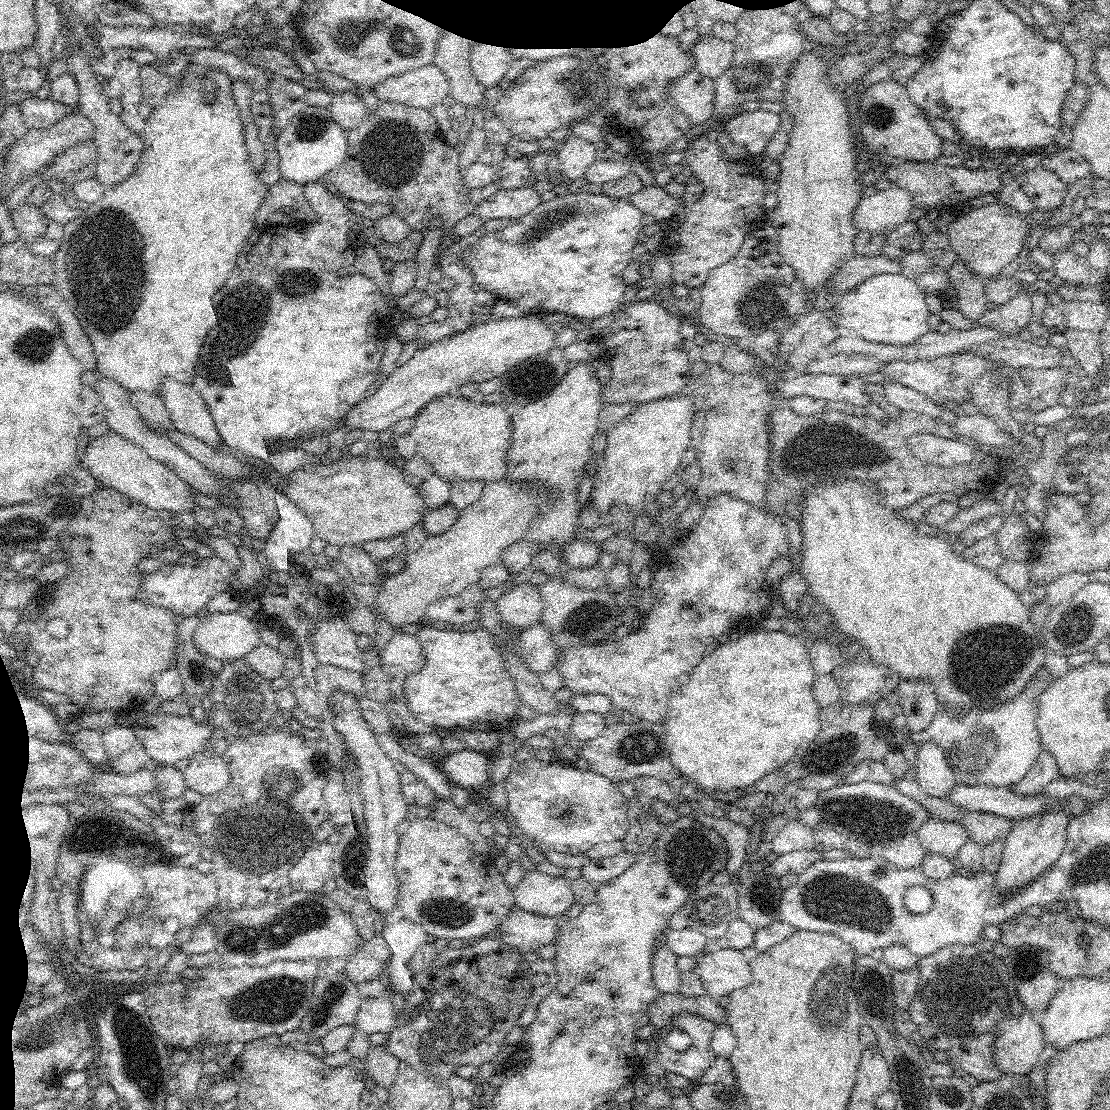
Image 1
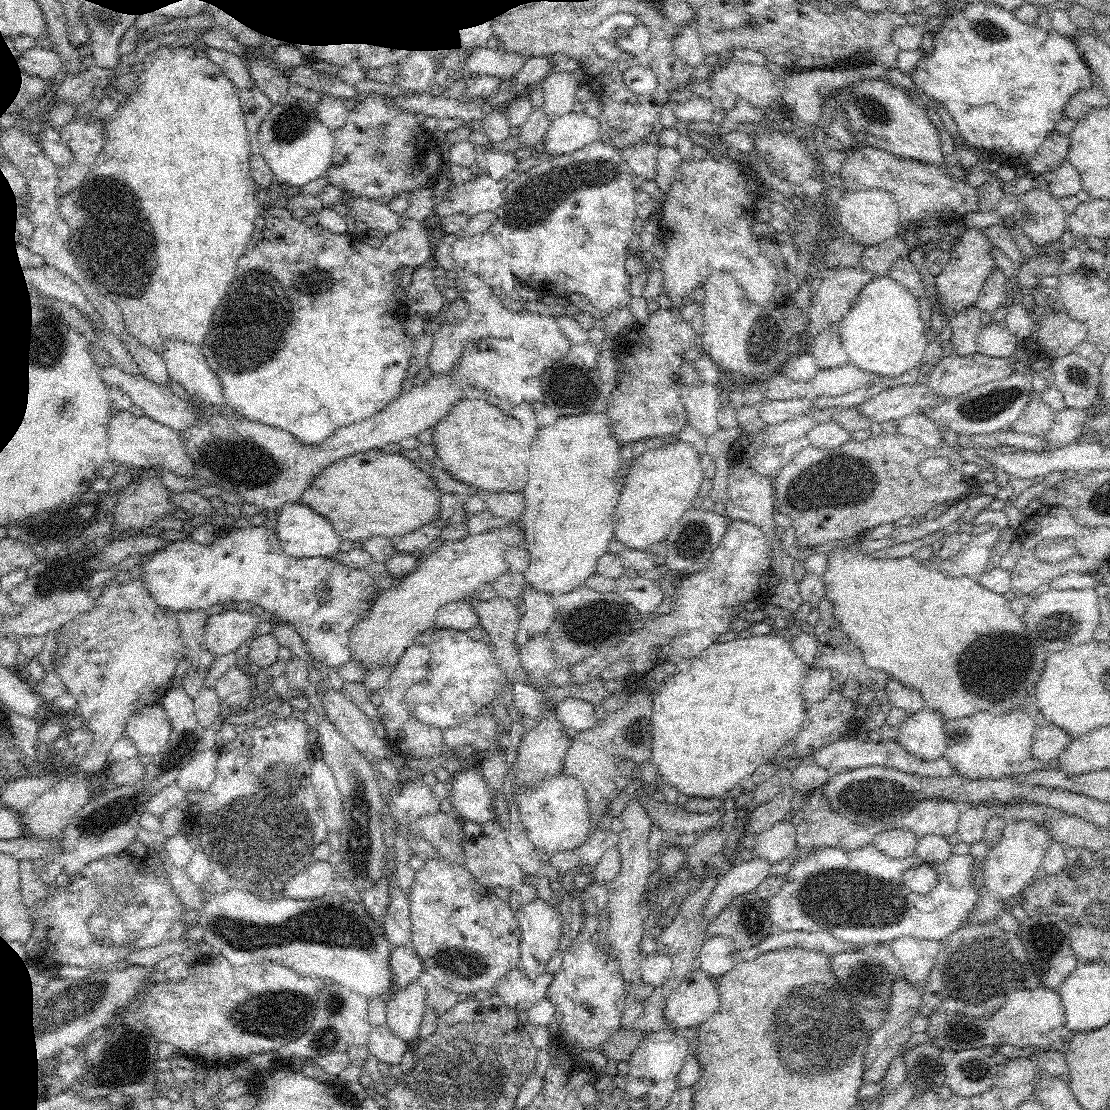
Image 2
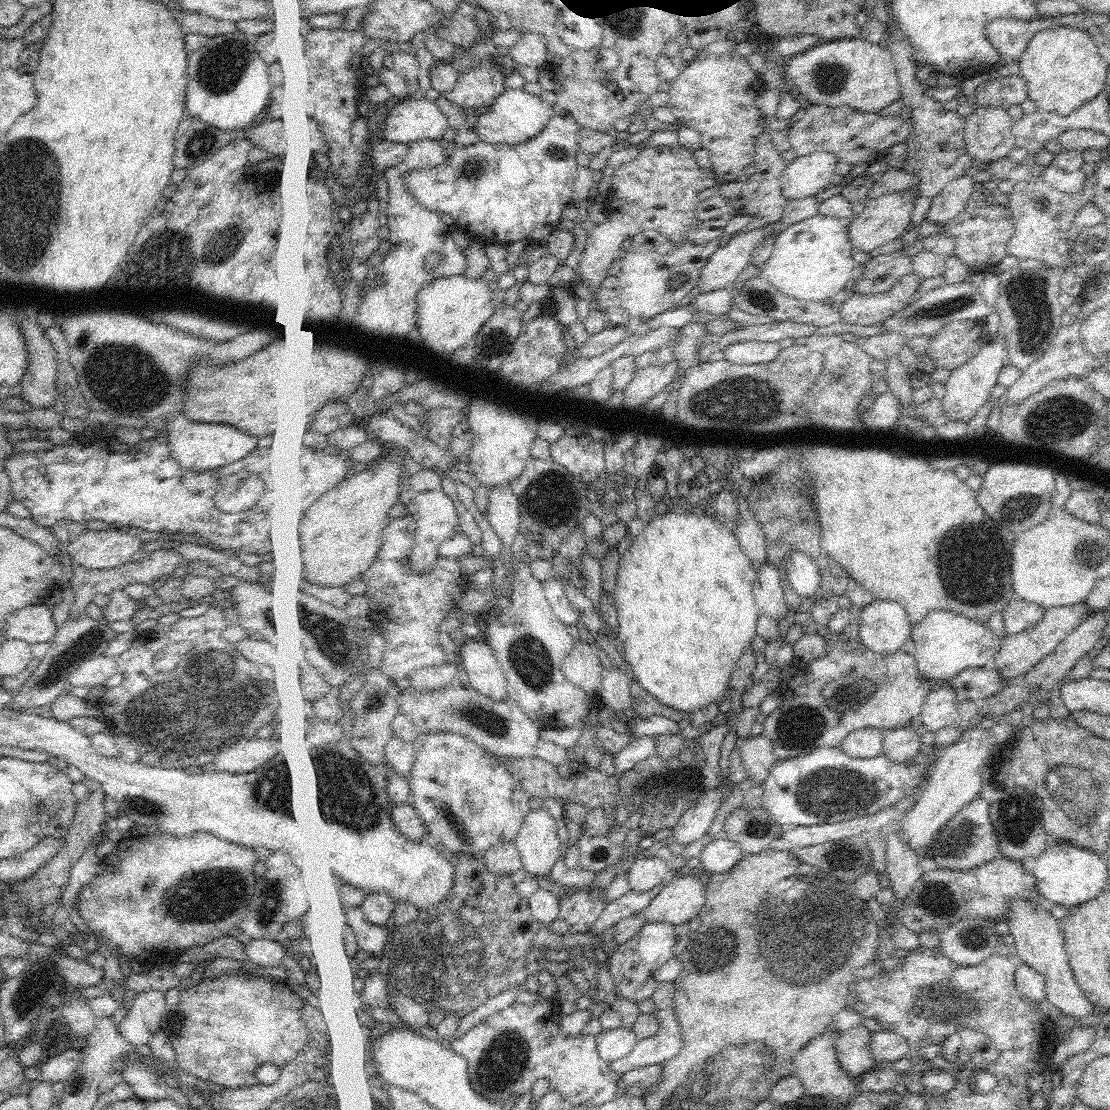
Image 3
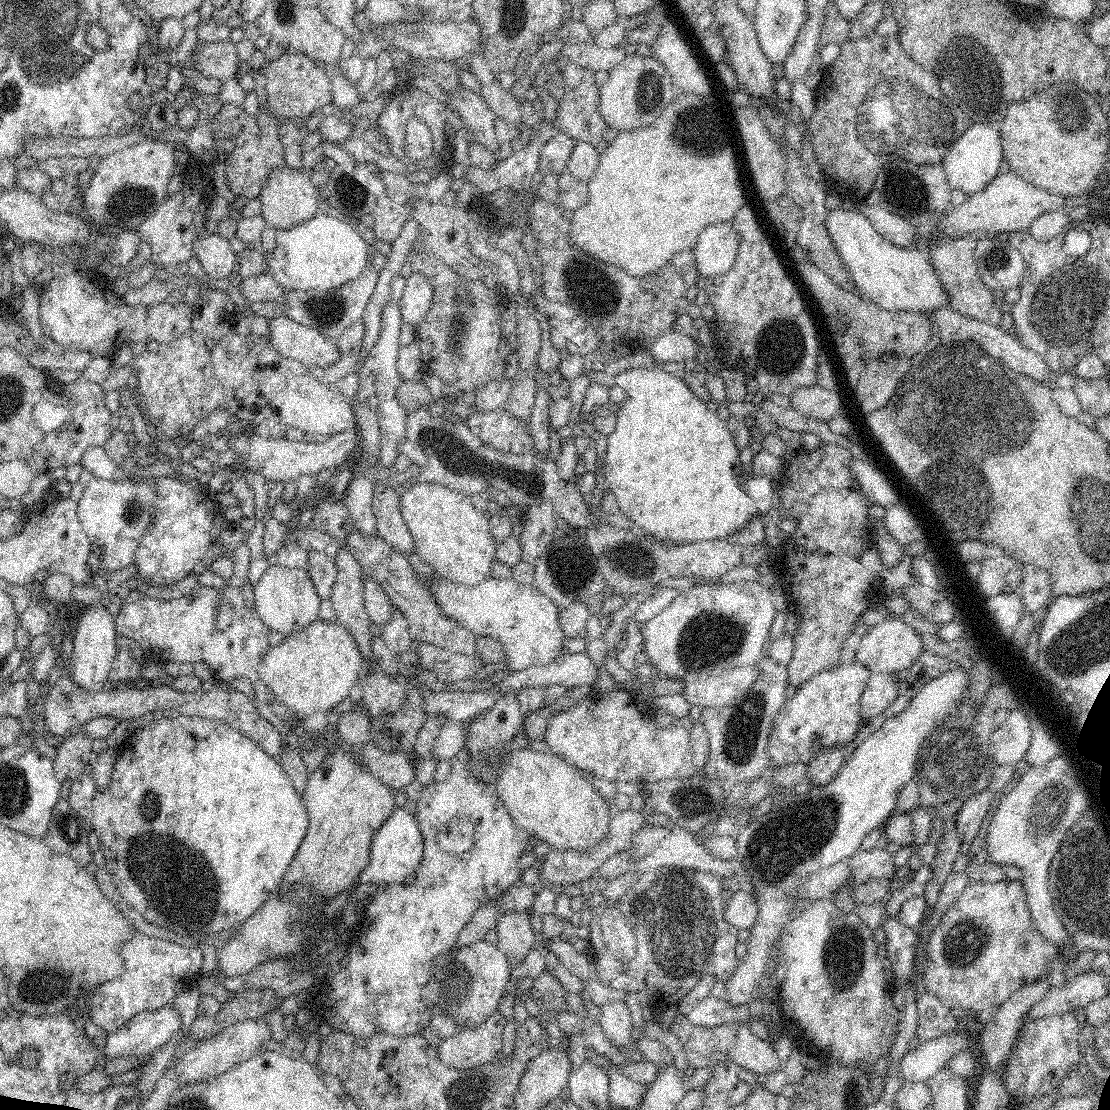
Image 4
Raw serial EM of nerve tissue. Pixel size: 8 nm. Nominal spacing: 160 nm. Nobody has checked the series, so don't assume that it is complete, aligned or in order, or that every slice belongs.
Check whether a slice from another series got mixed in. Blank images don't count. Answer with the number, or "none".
none

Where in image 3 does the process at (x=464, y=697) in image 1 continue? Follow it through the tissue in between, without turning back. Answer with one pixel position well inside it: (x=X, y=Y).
(x=436, y=517)

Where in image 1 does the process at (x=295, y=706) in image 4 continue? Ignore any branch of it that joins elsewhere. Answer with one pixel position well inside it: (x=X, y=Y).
(x=467, y=441)

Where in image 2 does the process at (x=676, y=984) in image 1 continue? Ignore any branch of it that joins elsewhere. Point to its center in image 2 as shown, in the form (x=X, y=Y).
(x=627, y=920)

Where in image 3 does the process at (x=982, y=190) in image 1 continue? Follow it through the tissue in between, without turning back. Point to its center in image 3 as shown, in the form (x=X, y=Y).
(x=863, y=138)

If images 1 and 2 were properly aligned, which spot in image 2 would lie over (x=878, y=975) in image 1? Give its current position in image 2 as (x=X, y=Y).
(x=879, y=969)

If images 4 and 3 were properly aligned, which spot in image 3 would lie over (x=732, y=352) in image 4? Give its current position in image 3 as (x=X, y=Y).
(x=788, y=679)

